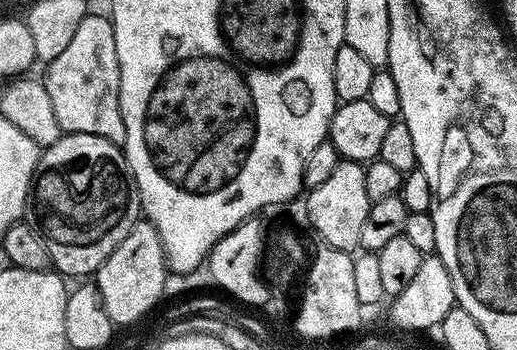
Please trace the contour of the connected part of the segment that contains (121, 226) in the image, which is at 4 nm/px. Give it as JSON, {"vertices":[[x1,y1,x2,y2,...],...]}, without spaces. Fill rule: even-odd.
{"vertices":[[62,133,51,146,40,152,37,168,33,171,31,184,31,203,37,208,33,211,31,223,45,240,50,264,62,276,92,276,111,257,114,247,129,232,129,195,131,199,131,179,123,173,125,156,122,148,103,137,91,133]]}

